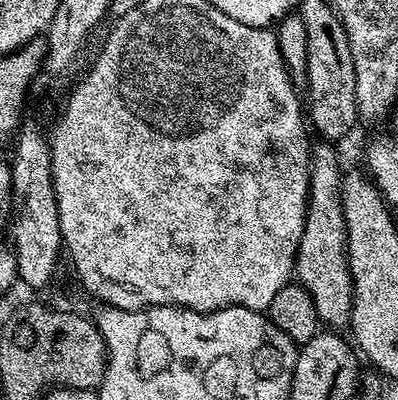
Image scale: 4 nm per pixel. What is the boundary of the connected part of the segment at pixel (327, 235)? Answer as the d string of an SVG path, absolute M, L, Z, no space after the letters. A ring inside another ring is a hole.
M317 142L309 149L309 204L305 208L305 225L299 238L295 276L313 300L318 321L333 330L344 329L353 305L353 279L345 254L345 219L341 206L343 167L332 143Z

